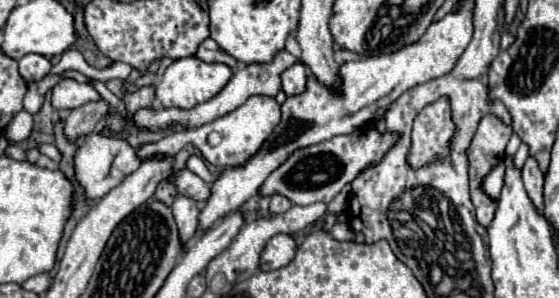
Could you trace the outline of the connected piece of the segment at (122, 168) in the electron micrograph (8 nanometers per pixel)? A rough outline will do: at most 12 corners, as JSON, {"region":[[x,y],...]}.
{"region":[[88,135],[76,177],[102,199],[143,160],[122,137]]}

